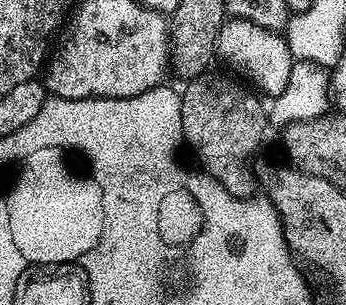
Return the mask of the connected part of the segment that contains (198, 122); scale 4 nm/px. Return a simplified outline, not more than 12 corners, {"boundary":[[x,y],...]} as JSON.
{"boundary":[[212,74],[180,91],[184,143],[235,195],[258,187],[266,103]]}

